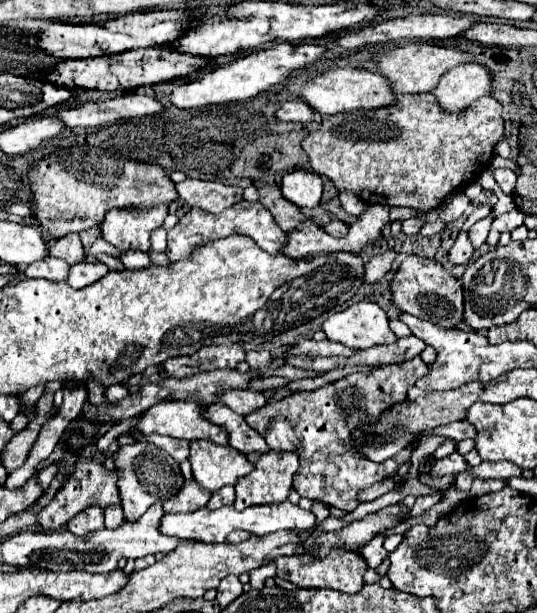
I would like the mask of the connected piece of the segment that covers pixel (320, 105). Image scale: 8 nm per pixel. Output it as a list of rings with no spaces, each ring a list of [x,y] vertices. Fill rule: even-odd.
[[[330,69],[310,83],[306,83],[298,93],[308,105],[312,105],[320,115],[332,115],[332,113],[350,113],[356,109],[380,109],[382,105],[392,105],[396,99],[396,93],[390,85],[390,81],[374,71],[366,69]]]

